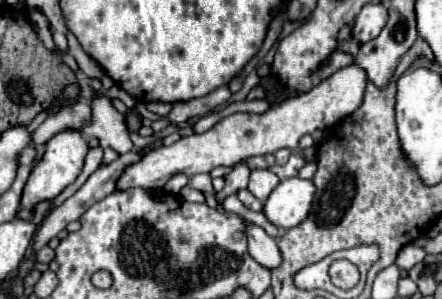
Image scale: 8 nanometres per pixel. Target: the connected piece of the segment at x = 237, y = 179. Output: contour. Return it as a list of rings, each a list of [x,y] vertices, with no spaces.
[[[235,165],[233,171],[229,175],[225,175],[225,187],[219,193],[215,193],[217,195],[215,199],[221,203],[221,199],[225,199],[229,195],[235,195],[241,189],[245,189],[247,183],[249,183],[249,173],[251,171],[249,171],[247,165]]]

